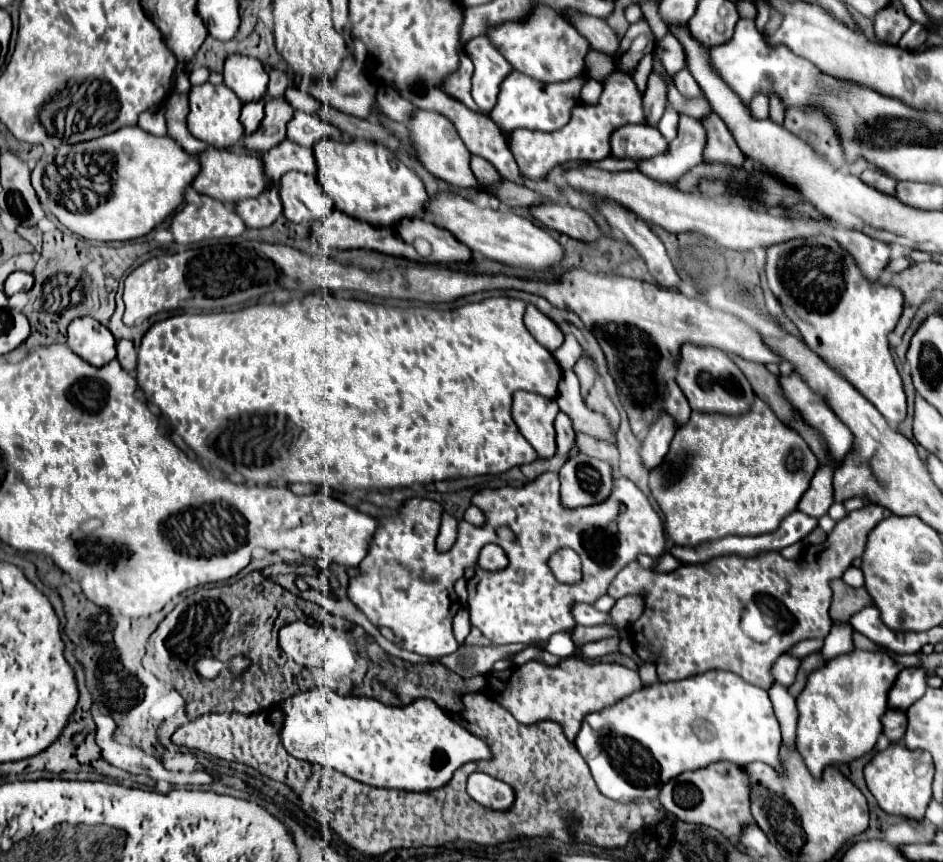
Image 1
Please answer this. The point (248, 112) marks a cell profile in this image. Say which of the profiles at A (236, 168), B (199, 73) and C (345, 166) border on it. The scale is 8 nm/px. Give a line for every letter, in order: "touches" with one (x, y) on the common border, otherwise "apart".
A: apart
B: apart
C: apart

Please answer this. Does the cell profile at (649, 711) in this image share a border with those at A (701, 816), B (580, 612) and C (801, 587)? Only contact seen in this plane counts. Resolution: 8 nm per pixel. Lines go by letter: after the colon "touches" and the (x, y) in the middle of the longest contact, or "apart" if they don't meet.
A: touches (698, 769)
B: apart
C: touches (720, 669)

